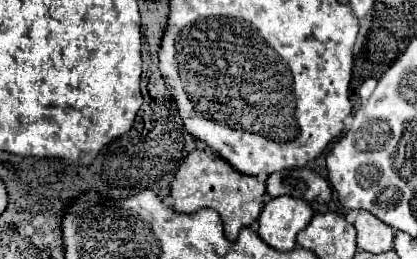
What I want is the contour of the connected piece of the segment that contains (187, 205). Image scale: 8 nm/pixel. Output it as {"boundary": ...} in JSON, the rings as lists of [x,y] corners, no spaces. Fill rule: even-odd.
{"boundary":[[[194,149],[188,153],[184,163],[180,165],[174,181],[172,181],[172,197],[174,197],[174,209],[178,213],[194,213],[202,207],[212,207],[220,213],[224,221],[224,233],[230,241],[238,237],[238,231],[242,227],[248,227],[254,219],[258,219],[262,209],[262,195],[264,195],[264,183],[258,181],[254,175],[236,173],[236,169],[222,157]]]}

